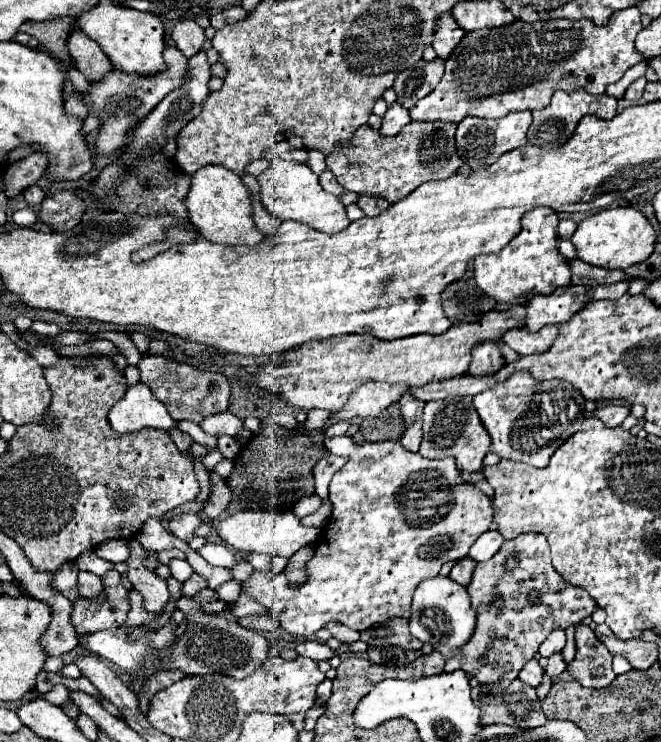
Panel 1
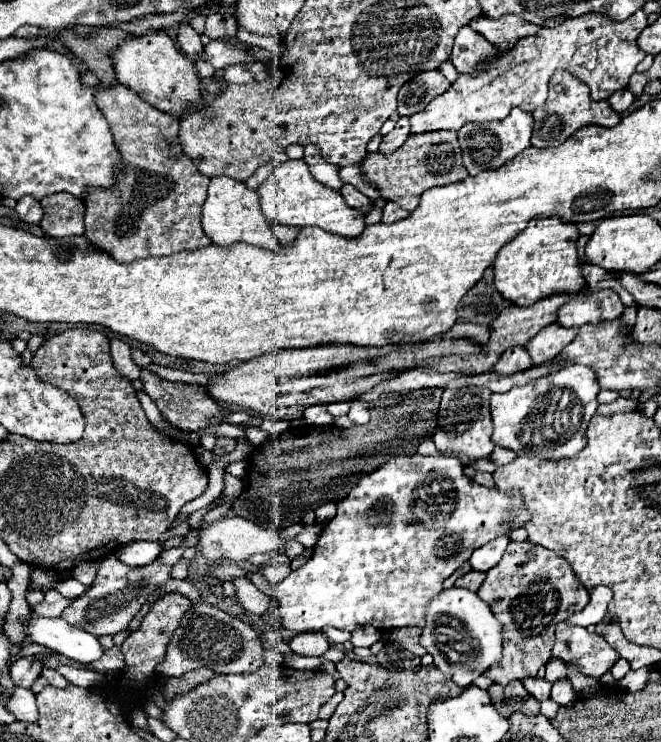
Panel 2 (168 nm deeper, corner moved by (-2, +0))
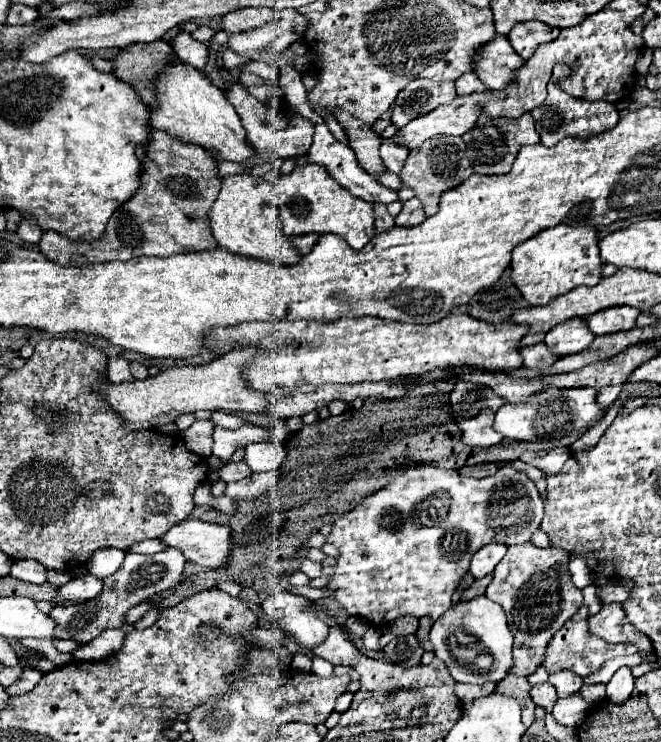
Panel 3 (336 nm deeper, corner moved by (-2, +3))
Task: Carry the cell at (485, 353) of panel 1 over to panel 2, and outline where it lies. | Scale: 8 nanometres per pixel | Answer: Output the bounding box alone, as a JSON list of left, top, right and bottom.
[492,347,532,375]

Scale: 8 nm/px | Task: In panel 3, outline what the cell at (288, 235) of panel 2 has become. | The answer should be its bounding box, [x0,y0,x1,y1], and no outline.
[292,234,320,256]

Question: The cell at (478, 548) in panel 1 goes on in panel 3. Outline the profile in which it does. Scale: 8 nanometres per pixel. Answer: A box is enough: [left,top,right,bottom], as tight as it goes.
[470,544,506,578]

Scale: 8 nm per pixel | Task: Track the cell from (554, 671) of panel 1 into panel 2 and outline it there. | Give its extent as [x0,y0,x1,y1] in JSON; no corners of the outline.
[550,677,576,705]

